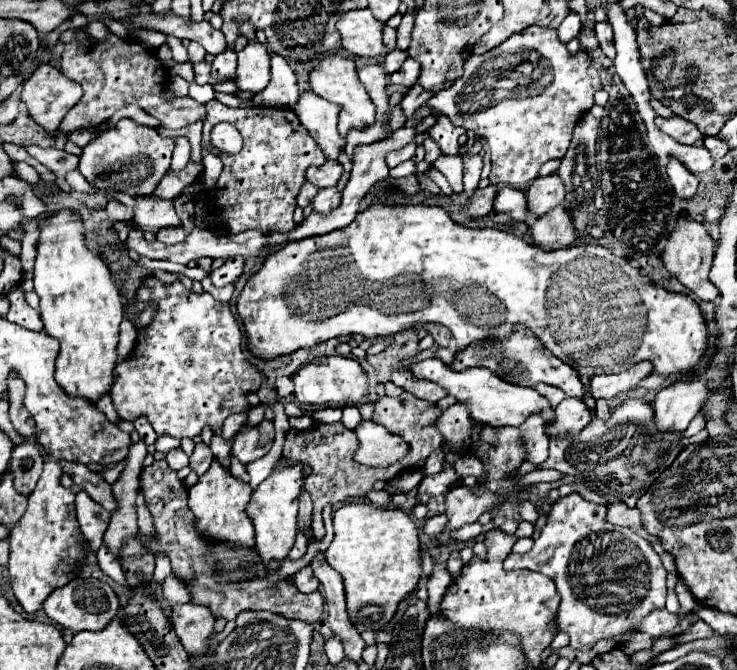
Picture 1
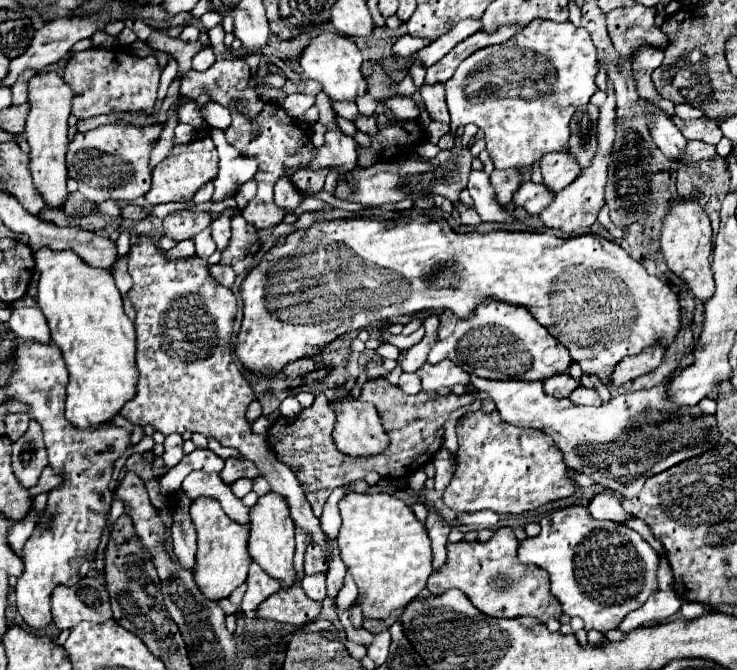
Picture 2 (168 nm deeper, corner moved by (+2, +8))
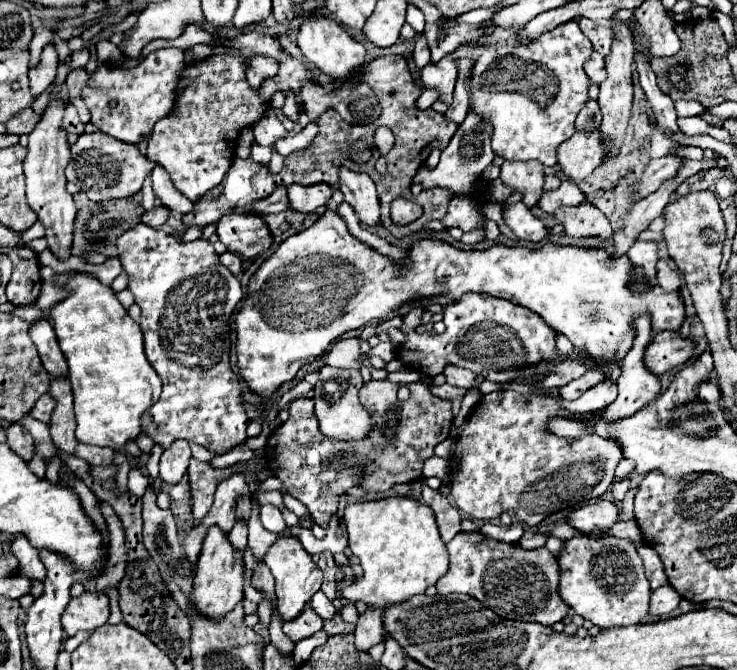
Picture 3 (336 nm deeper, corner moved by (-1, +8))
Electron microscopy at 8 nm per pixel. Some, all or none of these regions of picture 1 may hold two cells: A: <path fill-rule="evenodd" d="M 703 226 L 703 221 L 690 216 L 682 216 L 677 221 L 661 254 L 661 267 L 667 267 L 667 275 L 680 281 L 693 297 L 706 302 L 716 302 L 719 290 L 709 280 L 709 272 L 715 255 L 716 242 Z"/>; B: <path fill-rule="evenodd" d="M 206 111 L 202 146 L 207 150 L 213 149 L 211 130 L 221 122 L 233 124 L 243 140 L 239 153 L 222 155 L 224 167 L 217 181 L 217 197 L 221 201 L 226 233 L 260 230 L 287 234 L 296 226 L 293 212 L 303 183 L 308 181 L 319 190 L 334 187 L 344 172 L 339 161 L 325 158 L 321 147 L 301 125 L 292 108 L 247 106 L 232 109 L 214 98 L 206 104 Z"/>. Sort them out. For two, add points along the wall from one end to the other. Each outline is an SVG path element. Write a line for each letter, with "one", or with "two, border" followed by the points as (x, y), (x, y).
A: one
B: two, border (328, 160), (320, 165), (309, 166), (304, 171), (305, 180)

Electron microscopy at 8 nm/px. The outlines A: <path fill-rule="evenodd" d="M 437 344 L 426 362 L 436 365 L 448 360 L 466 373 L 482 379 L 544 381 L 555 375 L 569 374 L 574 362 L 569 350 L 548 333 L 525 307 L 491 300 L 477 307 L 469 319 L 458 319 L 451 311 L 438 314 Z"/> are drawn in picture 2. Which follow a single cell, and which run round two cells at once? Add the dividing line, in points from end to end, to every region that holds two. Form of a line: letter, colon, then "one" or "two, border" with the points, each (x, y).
A: one

